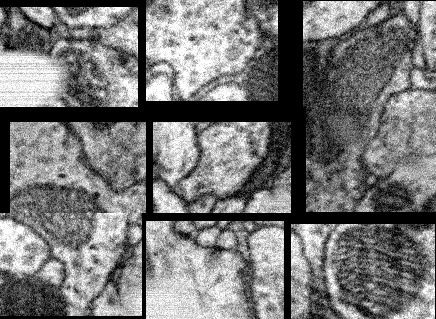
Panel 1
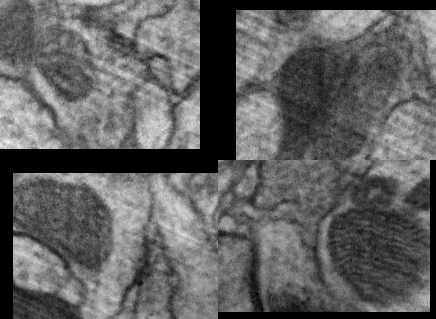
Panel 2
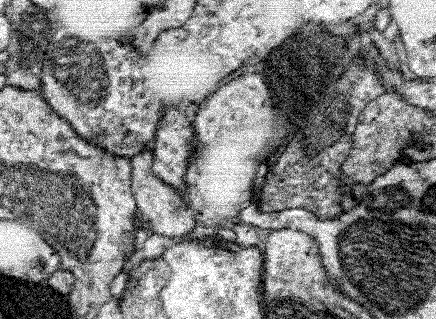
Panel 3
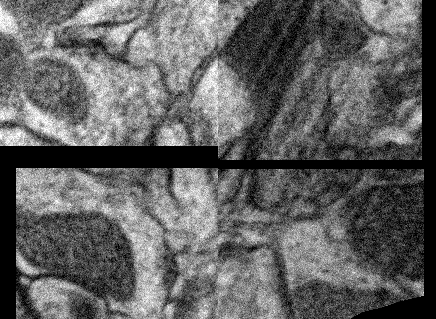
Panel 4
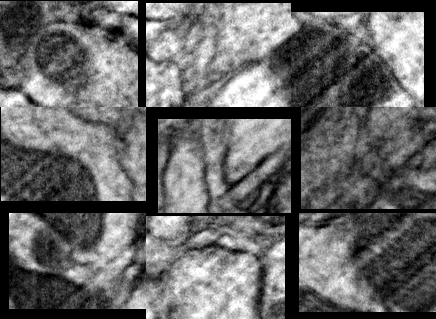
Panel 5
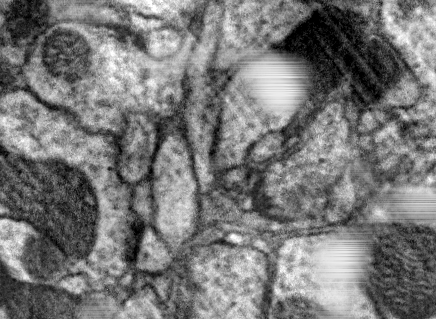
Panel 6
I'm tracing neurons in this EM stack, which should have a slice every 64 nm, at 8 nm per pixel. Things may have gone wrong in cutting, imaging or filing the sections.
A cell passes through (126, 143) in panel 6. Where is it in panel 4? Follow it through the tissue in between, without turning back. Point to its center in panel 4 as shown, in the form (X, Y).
(163, 206)

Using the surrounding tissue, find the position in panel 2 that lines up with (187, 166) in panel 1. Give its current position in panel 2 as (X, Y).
(161, 140)

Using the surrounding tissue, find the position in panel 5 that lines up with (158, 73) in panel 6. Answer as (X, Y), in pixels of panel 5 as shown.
(157, 76)

